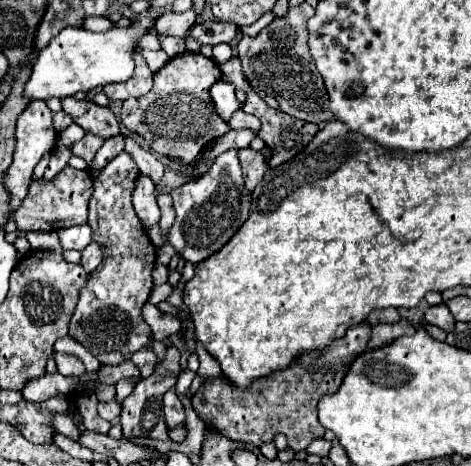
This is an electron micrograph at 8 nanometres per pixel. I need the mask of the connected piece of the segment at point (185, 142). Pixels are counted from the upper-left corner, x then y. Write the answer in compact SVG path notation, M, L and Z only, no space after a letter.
M192 52L178 54L154 74L154 86L148 94L124 102L120 114L122 124L142 136L152 152L192 162L208 142L230 130L228 124L218 118L208 98L208 90L216 80L220 80L220 70L214 60Z

